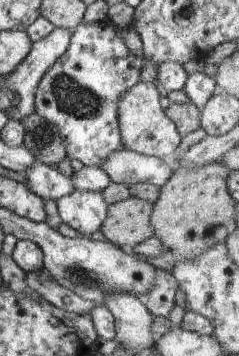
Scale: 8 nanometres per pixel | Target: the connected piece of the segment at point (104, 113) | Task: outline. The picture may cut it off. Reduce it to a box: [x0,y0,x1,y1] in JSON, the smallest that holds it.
[35,23,144,167]

